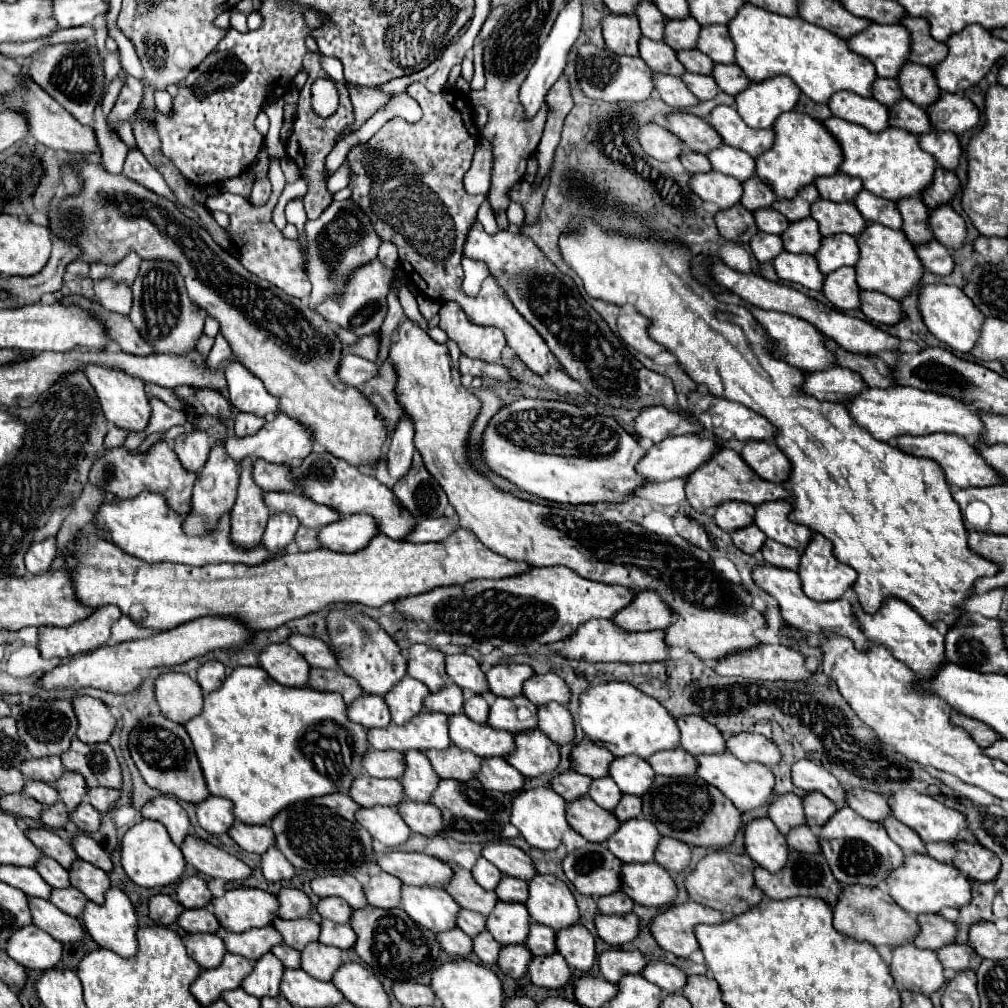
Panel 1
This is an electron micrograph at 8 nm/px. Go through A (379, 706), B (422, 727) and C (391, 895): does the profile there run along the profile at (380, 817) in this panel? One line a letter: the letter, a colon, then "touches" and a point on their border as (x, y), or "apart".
A: apart
B: apart
C: apart

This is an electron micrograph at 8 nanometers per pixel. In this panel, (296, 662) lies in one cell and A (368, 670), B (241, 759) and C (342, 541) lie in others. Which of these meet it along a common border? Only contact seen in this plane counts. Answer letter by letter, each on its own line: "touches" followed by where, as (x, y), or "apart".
A: apart
B: touches (277, 681)
C: apart

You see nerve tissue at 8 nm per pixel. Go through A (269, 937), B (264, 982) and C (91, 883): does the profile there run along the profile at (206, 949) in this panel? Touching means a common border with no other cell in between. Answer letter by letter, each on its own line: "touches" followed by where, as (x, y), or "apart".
A: touches (222, 940)
B: apart
C: apart

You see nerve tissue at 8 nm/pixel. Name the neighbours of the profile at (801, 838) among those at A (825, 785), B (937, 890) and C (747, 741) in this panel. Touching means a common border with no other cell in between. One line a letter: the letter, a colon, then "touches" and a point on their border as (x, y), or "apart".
A: apart
B: apart
C: apart

